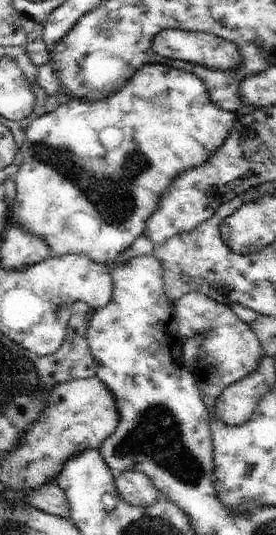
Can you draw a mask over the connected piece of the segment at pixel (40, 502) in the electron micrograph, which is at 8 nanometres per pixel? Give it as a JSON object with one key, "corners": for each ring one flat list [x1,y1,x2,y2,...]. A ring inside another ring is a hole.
{"corners":[[55,483,38,487,32,493,26,493,24,495,24,501,26,501,26,504,30,504,32,507,50,515,60,516,66,519,70,517,68,499,66,499,64,491,58,485,55,485]]}

